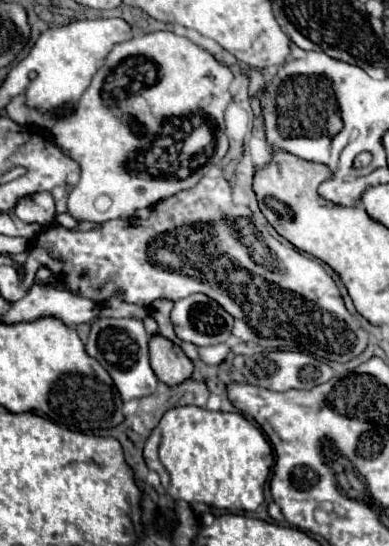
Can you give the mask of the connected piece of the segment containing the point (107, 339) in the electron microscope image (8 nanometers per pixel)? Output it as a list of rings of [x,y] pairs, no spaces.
[[[98,317],[92,323],[92,331],[86,341],[86,353],[96,359],[114,379],[114,385],[124,401],[148,397],[158,387],[158,377],[148,363],[148,339],[144,325],[140,319],[112,319],[112,317]]]

